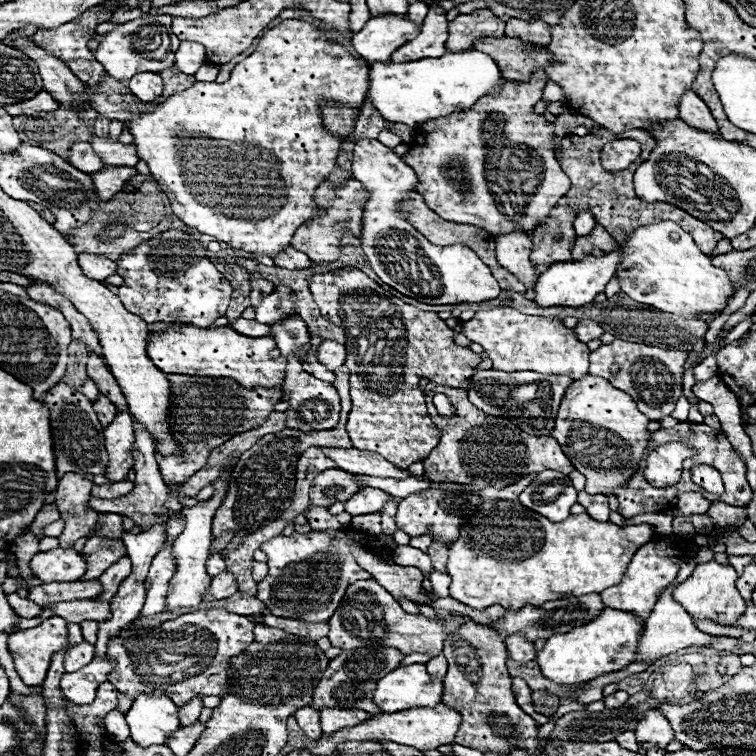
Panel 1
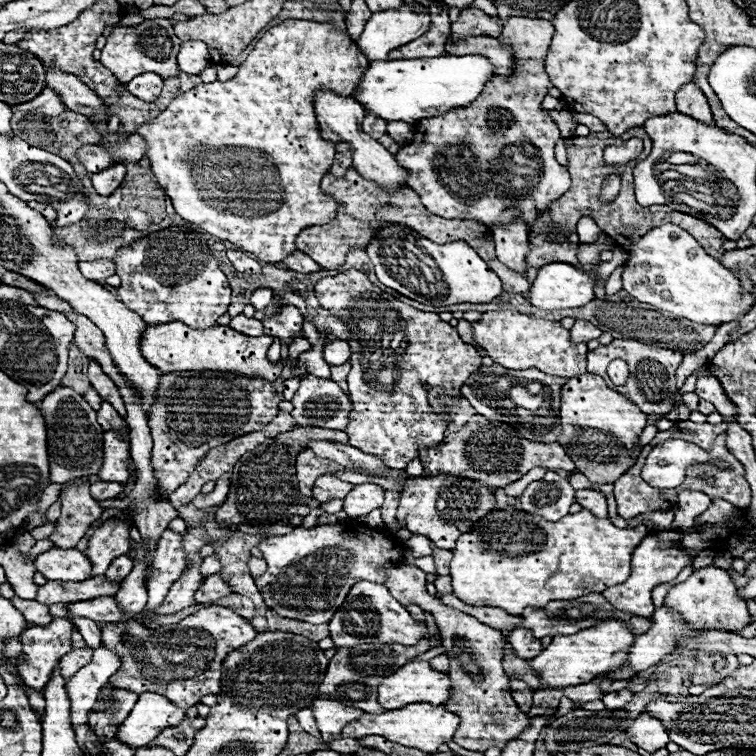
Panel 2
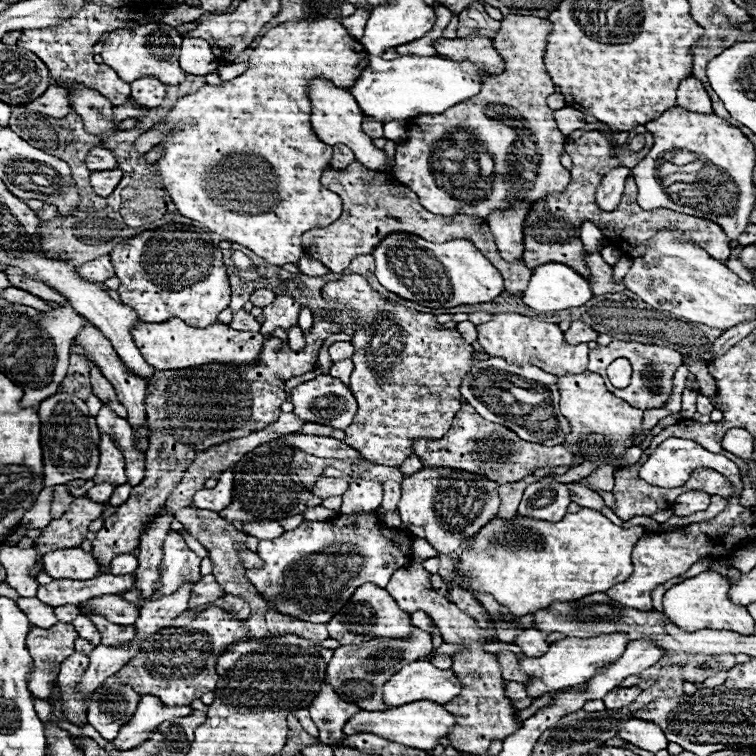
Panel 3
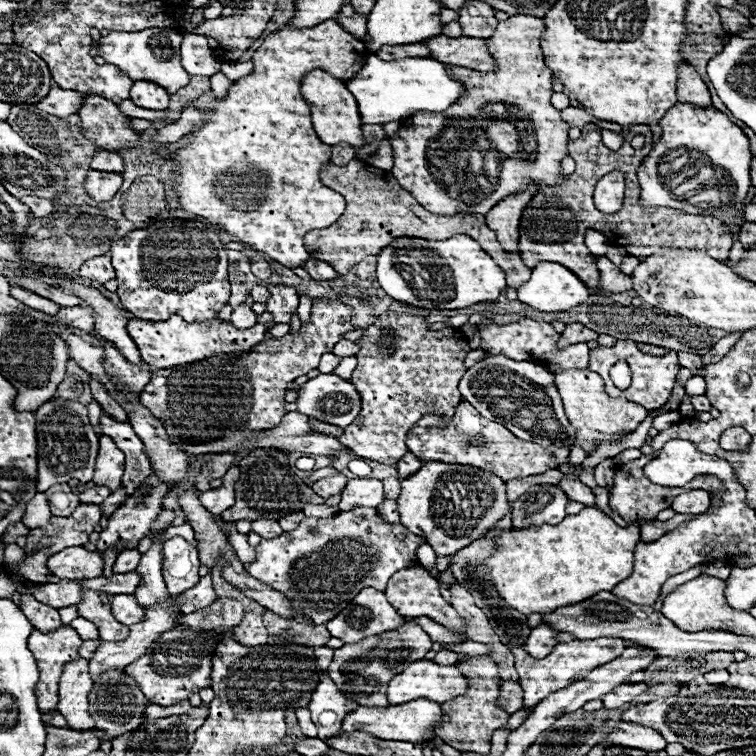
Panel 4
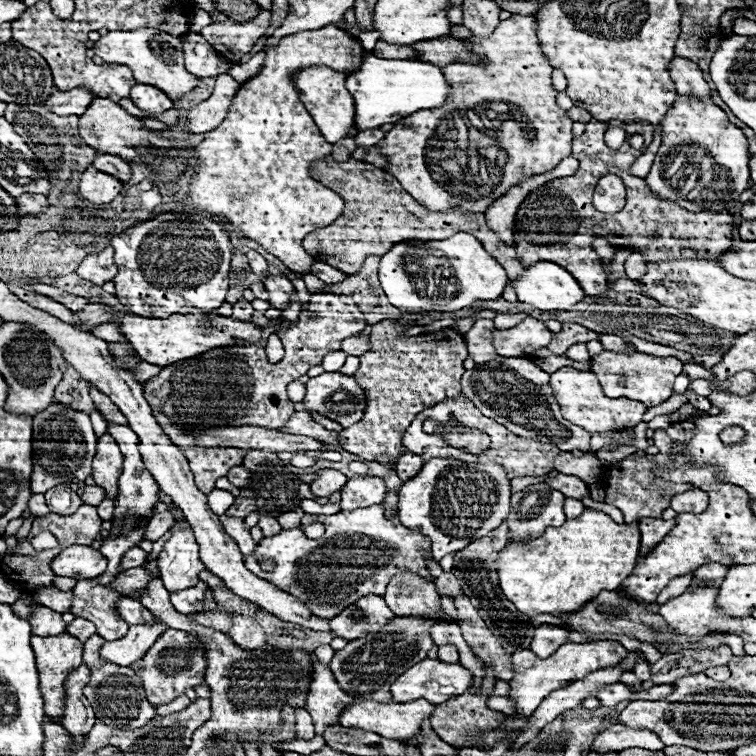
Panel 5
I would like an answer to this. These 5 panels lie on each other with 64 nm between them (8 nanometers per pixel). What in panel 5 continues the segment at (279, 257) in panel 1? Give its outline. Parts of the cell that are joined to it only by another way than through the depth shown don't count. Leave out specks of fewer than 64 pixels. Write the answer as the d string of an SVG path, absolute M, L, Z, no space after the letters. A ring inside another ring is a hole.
M314 262L310 272L312 272L314 276L318 276L318 278L320 278L322 282L326 282L326 284L336 284L336 282L342 282L342 280L346 278L344 272L328 266L326 262Z

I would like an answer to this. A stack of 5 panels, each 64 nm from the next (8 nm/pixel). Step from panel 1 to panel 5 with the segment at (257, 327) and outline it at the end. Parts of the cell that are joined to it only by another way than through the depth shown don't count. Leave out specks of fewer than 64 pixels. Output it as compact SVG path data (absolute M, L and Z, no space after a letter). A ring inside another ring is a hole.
M236 302L233 305L232 318L238 318L240 322L252 322L252 314L254 308L250 306L250 302Z

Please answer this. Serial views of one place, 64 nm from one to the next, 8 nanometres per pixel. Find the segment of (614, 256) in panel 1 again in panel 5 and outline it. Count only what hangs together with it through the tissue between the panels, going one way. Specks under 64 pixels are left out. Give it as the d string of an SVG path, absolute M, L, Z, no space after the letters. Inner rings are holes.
M540 260L526 268L522 278L512 282L512 286L520 302L546 312L570 310L586 296L568 270L548 260Z

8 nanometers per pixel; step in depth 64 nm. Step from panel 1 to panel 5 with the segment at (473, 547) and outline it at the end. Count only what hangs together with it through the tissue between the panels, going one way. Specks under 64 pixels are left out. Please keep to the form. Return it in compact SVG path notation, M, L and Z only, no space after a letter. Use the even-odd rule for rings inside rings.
M586 508L578 518L566 520L560 528L548 526L542 536L530 540L508 540L506 548L498 554L496 572L498 584L504 596L526 616L536 614L564 614L574 612L596 598L602 590L616 590L624 578L628 578L634 570L634 562L638 558L638 522L634 524L616 524L608 514L600 510Z

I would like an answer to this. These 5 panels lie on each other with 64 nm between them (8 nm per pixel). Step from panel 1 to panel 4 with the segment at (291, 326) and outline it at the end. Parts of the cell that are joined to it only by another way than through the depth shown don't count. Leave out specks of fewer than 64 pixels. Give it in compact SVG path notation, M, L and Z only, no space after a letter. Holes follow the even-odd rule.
M270 286L270 300L266 302L266 310L272 314L274 324L290 324L296 308L298 308L298 294L294 288L288 286Z

